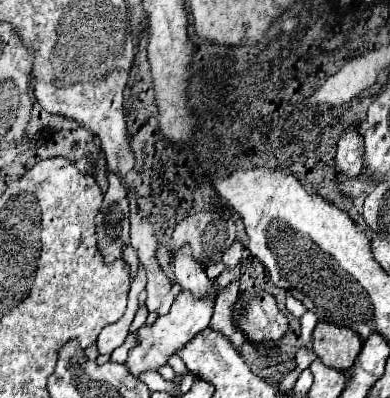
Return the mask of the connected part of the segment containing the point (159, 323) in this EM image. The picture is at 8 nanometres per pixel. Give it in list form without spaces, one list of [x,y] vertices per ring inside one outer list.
[[[181,291],[175,297],[171,311],[167,315],[159,315],[153,325],[143,325],[137,331],[137,345],[131,347],[129,357],[125,361],[127,369],[139,379],[141,373],[157,371],[159,367],[167,365],[167,359],[171,355],[179,353],[179,349],[183,349],[183,343],[191,341],[191,337],[195,337],[195,333],[201,333],[203,329],[209,327],[211,315],[213,315],[213,299],[195,299],[187,291]]]

